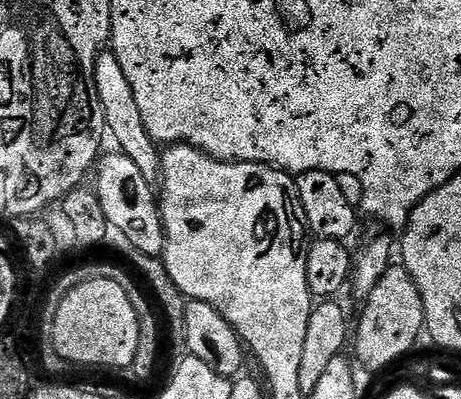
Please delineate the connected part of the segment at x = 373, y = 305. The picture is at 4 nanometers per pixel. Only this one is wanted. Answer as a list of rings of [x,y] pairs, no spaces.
[[[390,266],[360,306],[361,321],[355,324],[358,360],[356,363],[361,363],[369,372],[383,371],[388,364],[393,364],[400,356],[407,355],[416,346],[417,339],[423,336],[423,298],[411,274],[403,266]]]

